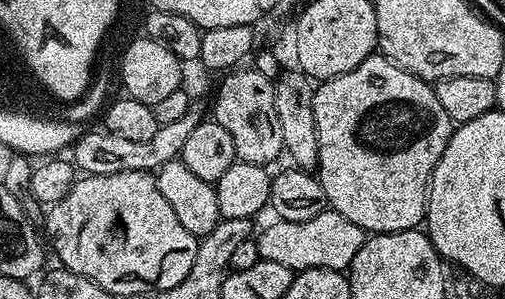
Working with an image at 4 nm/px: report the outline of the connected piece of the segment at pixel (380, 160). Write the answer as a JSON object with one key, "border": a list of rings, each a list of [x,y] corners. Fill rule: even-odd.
{"border":[[[374,53],[354,71],[318,82],[313,92],[313,108],[315,133],[319,137],[315,174],[323,185],[323,193],[327,193],[329,207],[375,235],[420,228],[425,221],[433,170],[455,130],[453,119],[439,105],[434,84]]]}

